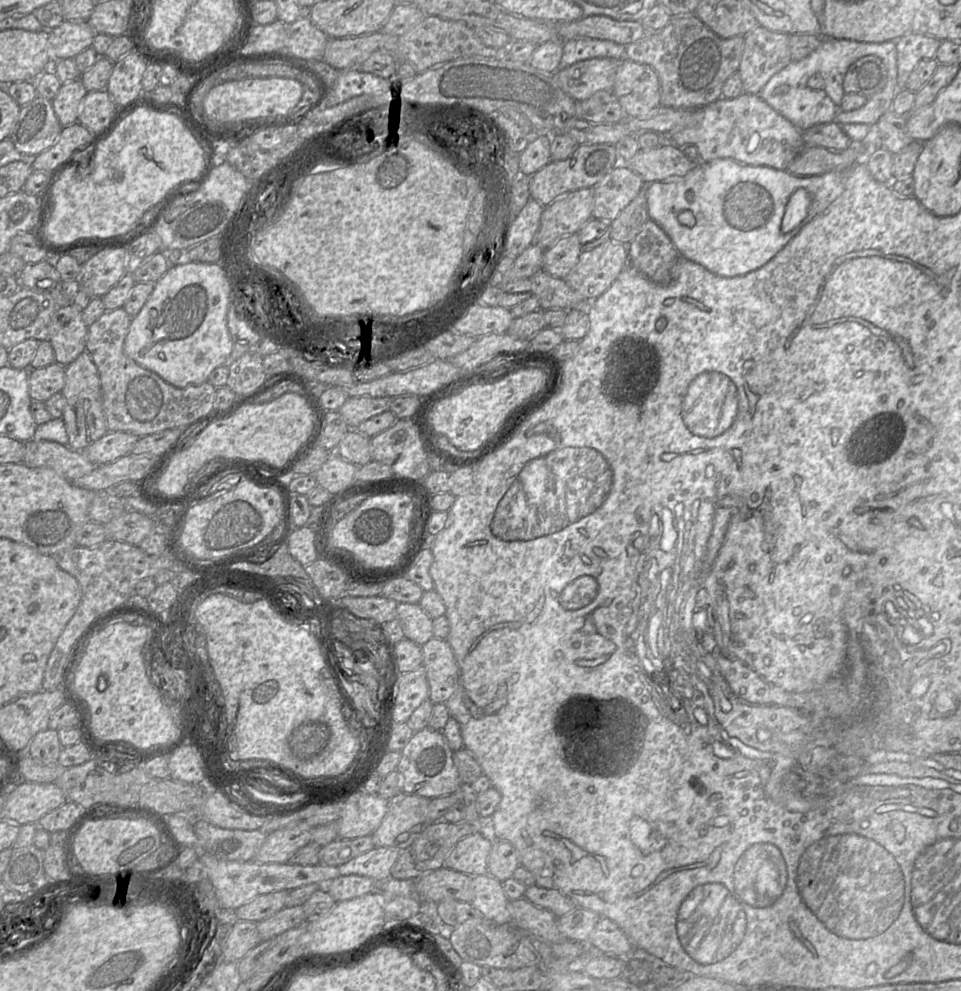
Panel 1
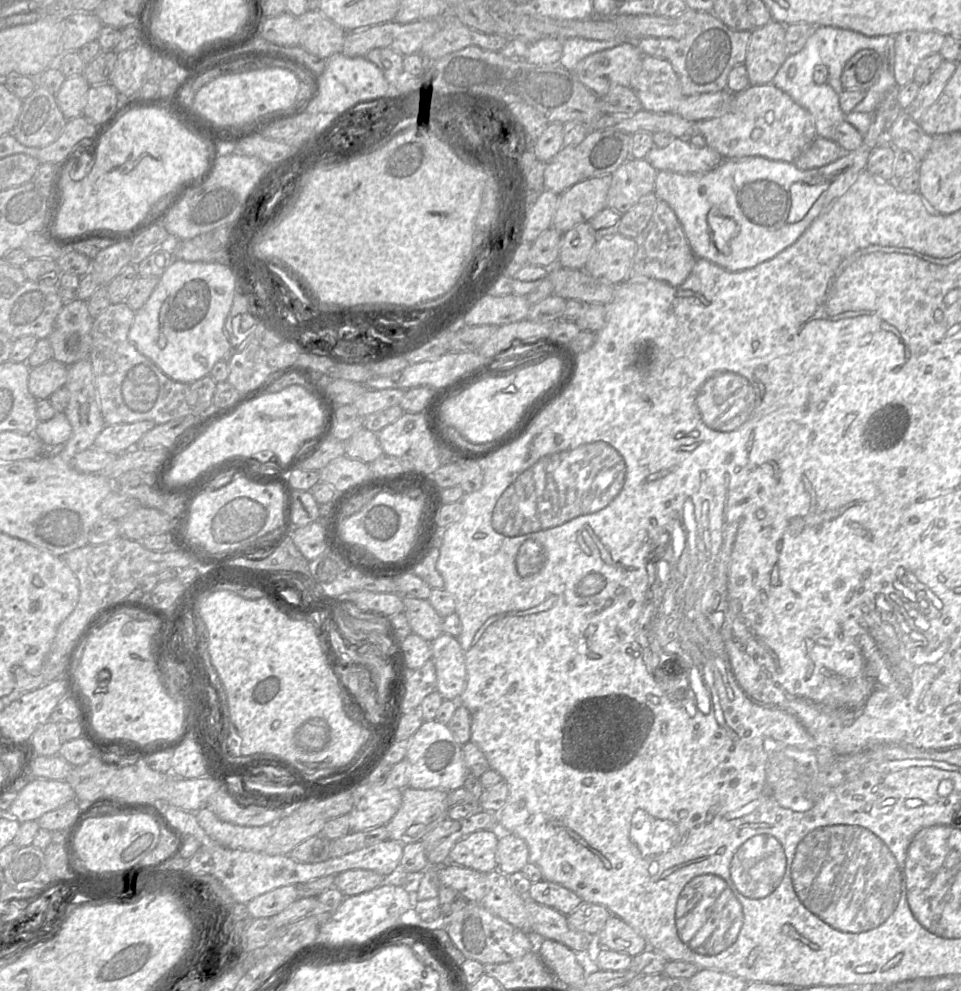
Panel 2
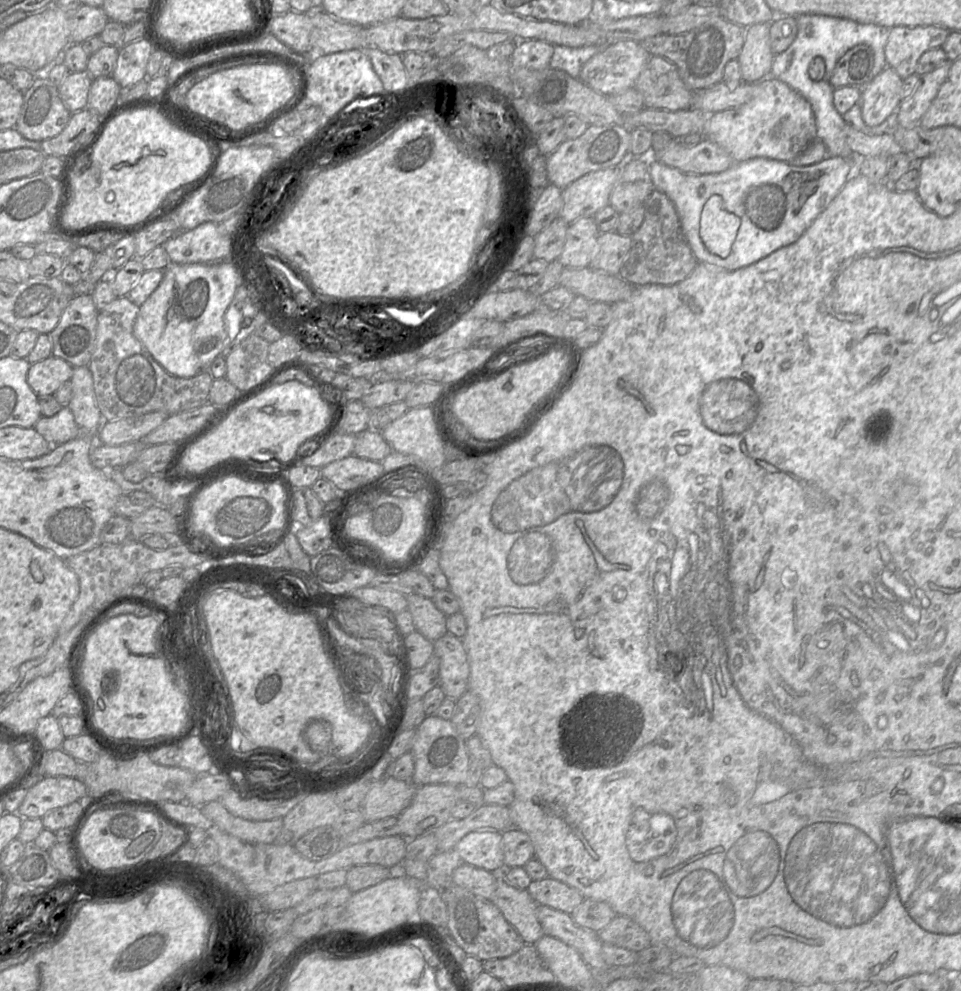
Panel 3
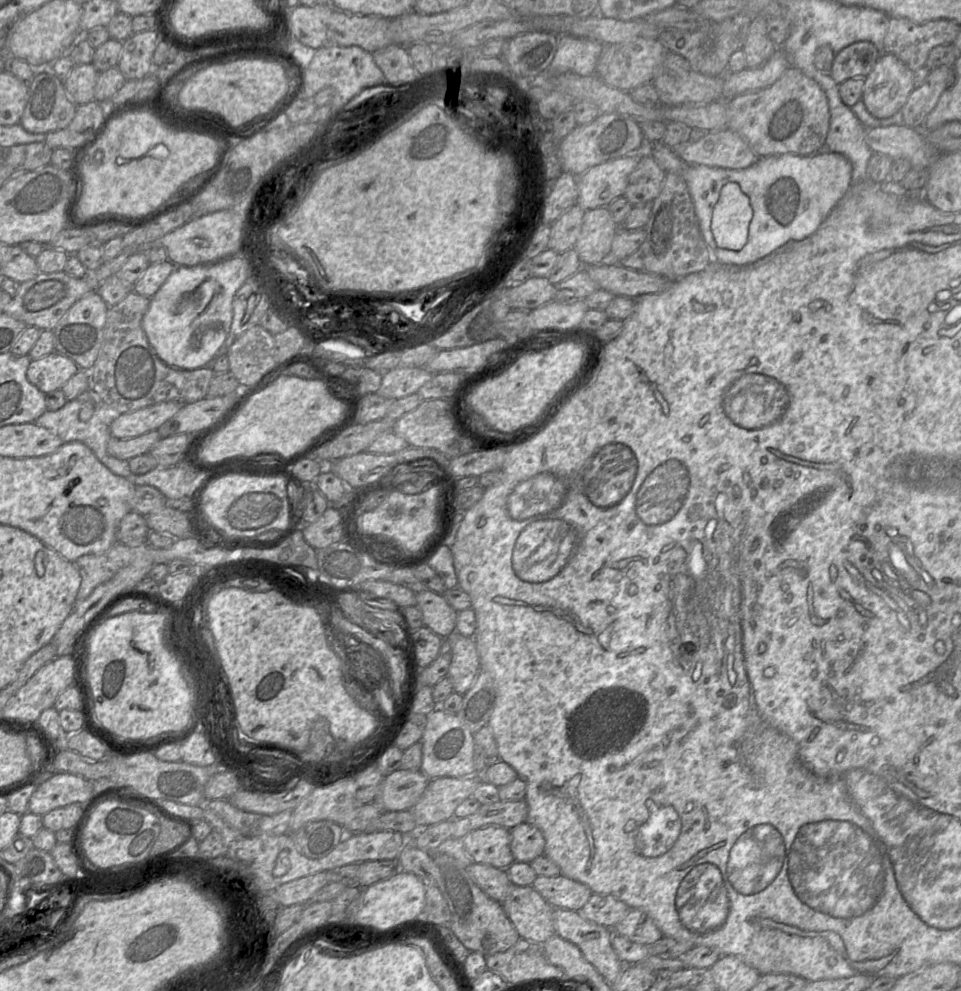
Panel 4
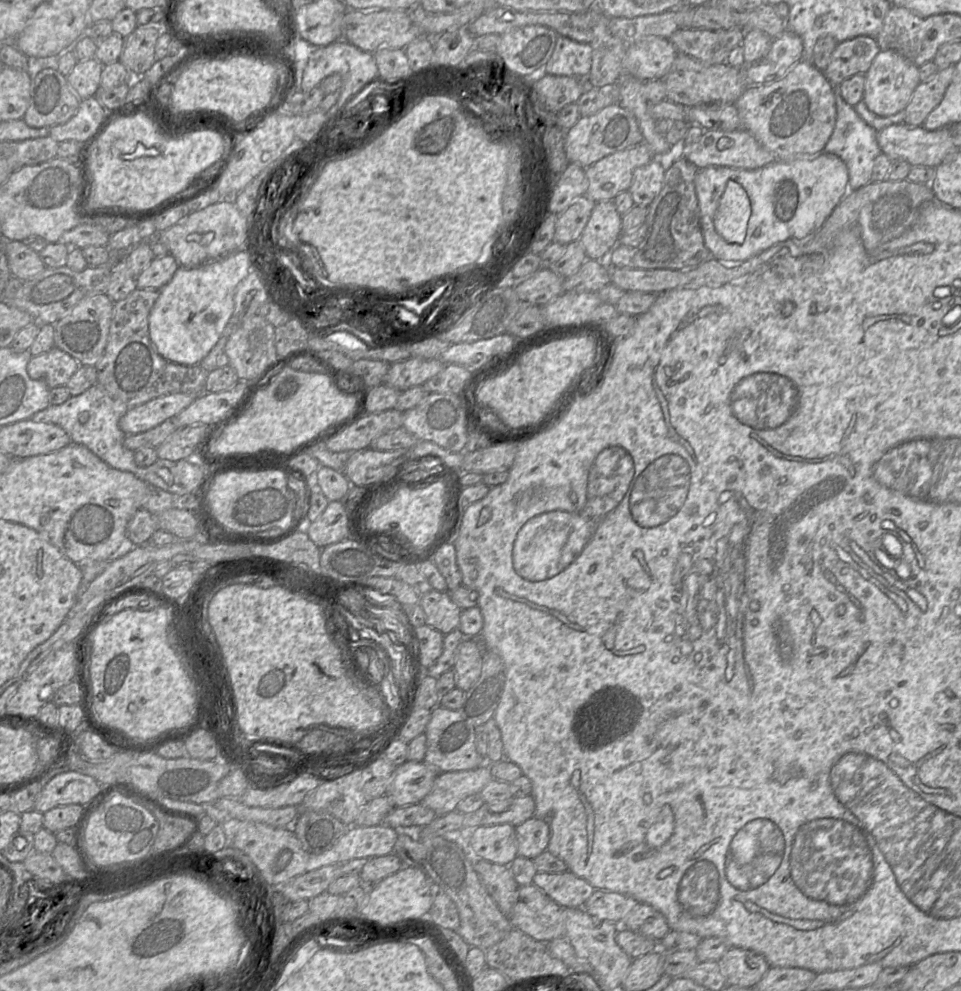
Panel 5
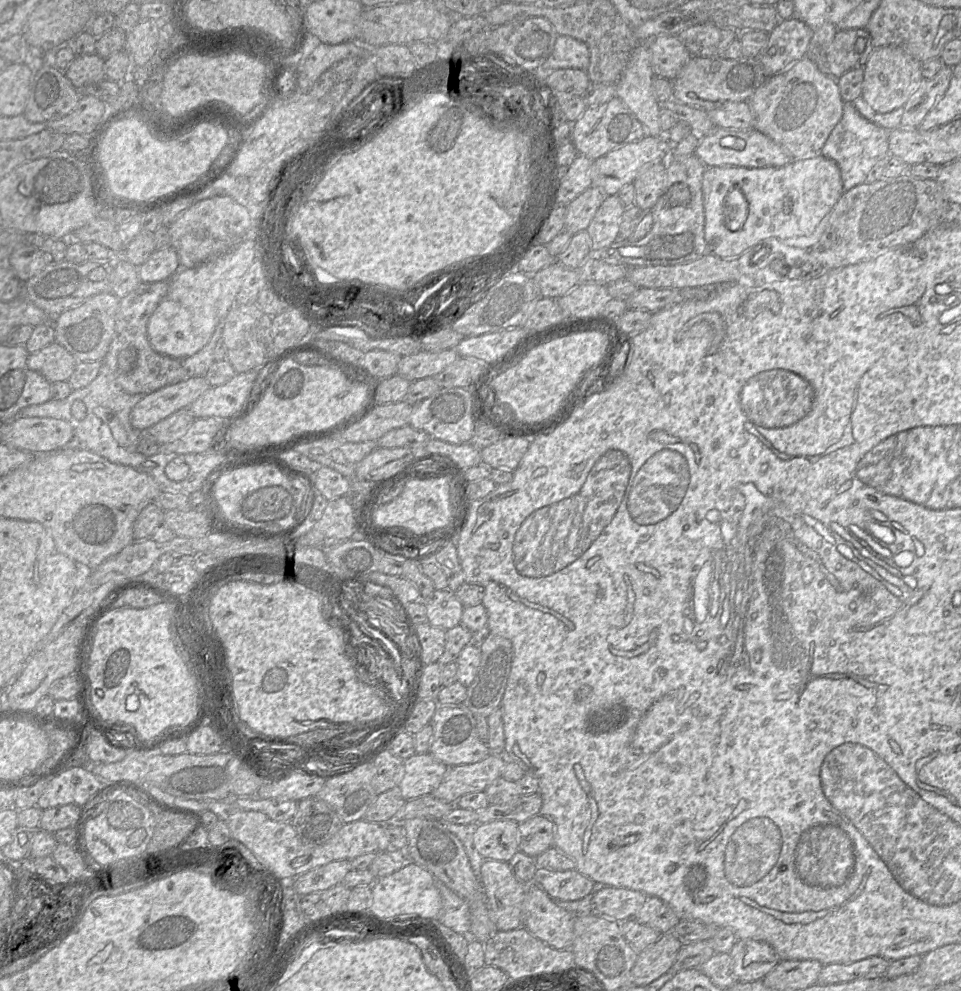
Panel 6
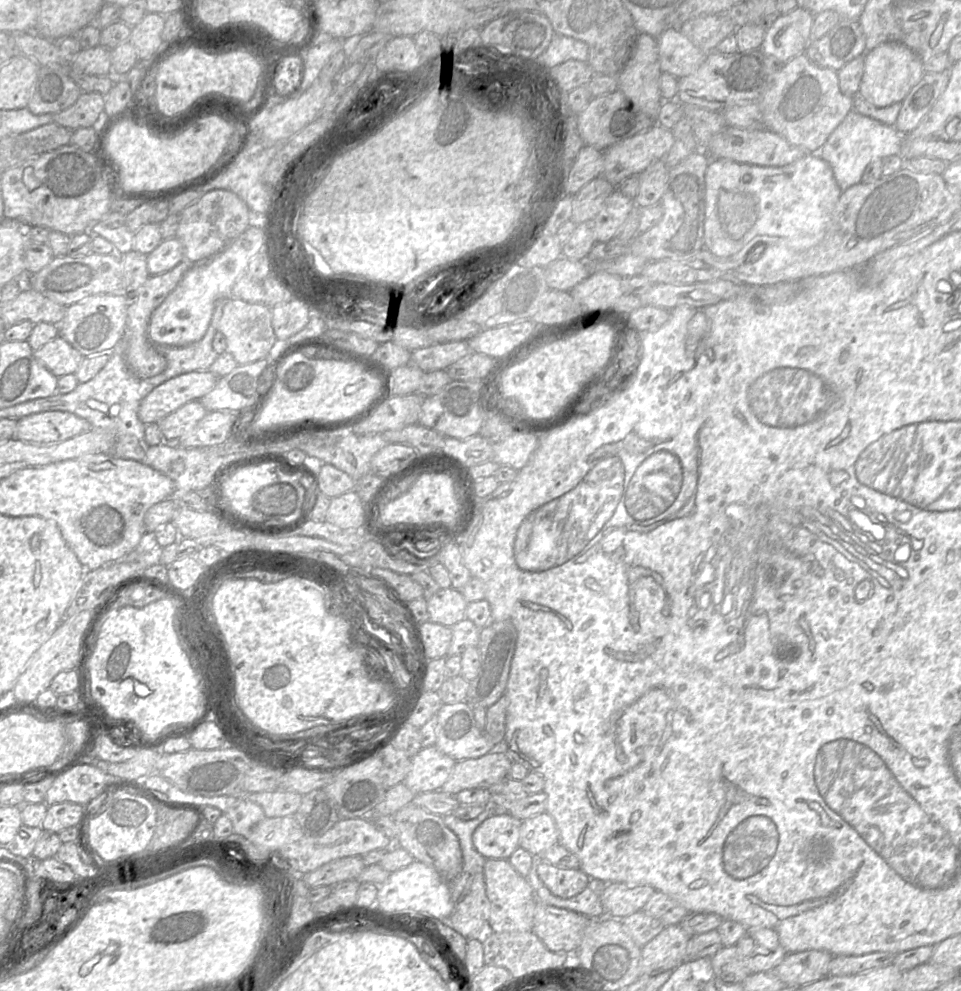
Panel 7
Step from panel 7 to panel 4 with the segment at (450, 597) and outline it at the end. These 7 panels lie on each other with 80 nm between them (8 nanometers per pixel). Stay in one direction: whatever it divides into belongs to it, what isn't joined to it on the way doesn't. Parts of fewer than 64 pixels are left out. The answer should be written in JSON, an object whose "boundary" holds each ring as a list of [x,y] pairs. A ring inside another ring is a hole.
{"boundary":[[[423,590],[416,594],[416,605],[423,615],[424,626],[441,638],[447,638],[456,630],[457,611],[444,599],[442,594]]]}

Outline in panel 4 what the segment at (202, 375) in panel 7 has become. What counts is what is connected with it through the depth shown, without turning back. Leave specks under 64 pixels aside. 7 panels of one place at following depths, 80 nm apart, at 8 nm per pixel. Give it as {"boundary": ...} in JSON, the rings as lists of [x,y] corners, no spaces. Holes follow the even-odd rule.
{"boundary":[[[165,401],[120,414],[110,424],[110,435],[113,438],[126,439],[157,430],[182,406],[182,403],[176,401]]]}

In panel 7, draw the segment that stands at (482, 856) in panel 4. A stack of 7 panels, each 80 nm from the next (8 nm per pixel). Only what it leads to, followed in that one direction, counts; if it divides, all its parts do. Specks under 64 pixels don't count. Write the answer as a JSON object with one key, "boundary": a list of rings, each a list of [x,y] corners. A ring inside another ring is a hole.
{"boundary":[[[509,814],[488,817],[474,831],[473,844],[486,859],[509,859],[520,846],[521,824]]]}

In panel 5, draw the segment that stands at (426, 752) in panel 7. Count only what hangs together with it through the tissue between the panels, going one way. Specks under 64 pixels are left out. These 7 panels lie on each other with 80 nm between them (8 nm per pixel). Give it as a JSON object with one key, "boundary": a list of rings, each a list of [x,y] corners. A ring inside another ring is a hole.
{"boundary":[[[406,761],[396,767],[386,793],[394,807],[420,803],[438,774],[423,761]]]}

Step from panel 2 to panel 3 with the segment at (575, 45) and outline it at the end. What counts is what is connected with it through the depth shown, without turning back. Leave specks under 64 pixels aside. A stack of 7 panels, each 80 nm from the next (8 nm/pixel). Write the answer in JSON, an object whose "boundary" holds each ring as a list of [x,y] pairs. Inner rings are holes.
{"boundary":[[[607,44],[590,45],[578,48],[554,46],[554,52],[549,63],[552,69],[562,70],[574,78],[579,78],[583,65],[599,53]]]}

